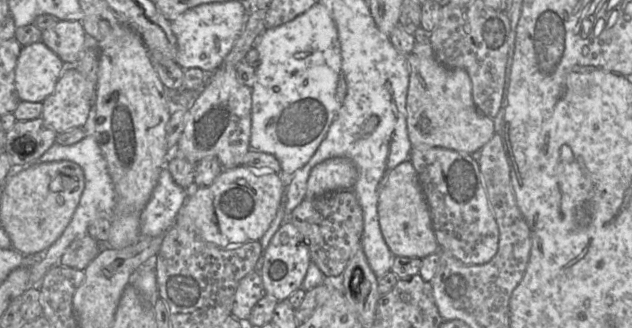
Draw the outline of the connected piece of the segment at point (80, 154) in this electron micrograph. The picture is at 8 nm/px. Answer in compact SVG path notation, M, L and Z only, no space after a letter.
M86 135L81 141L73 145L61 145L55 142L40 158L35 160L35 163L40 164L63 160L75 162L82 168L85 185L80 202L71 218L71 221L61 236L42 254L42 260L40 262L34 263L31 266L26 266L30 267L32 287L39 288L40 283L48 270L60 264L61 257L70 243L77 237L87 234L88 228L94 220L98 218L112 218L117 201L114 185L108 171L107 162L104 159L94 136Z

